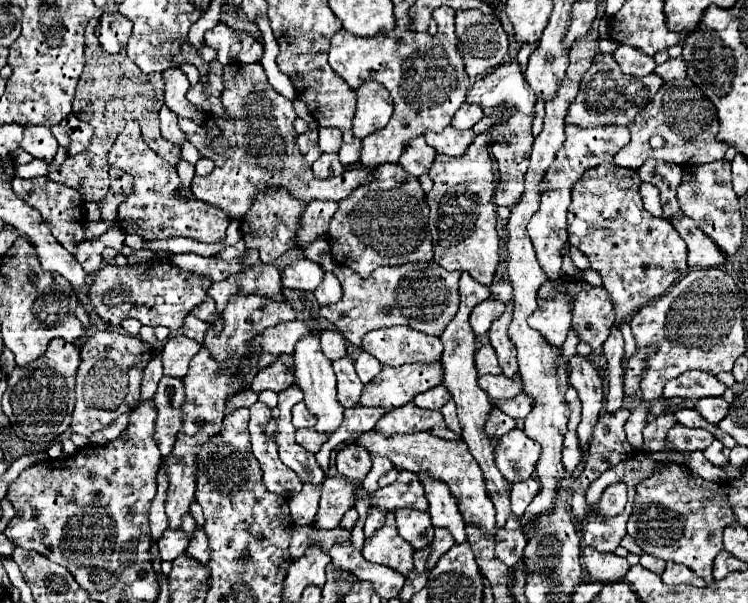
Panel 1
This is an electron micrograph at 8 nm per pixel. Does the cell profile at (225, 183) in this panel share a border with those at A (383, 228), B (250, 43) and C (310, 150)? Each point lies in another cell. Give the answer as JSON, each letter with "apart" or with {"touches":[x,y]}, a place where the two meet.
{"A":{"touches":[359,186]},"B":{"touches":[247,63]},"C":{"touches":[300,152]}}

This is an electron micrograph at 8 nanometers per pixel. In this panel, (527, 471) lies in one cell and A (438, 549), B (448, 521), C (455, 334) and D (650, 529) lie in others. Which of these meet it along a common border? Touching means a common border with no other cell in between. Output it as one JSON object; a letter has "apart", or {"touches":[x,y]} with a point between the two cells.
{"A":"apart","B":"apart","C":{"touches":[497,467]},"D":"apart"}

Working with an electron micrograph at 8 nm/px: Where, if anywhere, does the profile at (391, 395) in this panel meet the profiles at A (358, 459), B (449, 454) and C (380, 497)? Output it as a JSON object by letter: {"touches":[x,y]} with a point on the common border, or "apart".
{"A":"apart","B":"apart","C":"apart"}

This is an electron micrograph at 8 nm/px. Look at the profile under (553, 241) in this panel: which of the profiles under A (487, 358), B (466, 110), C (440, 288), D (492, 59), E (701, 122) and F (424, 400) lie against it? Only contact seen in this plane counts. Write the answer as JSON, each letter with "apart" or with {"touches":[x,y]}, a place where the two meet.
{"A":"apart","B":"apart","C":"apart","D":"apart","E":{"touches":[625,145]},"F":"apart"}

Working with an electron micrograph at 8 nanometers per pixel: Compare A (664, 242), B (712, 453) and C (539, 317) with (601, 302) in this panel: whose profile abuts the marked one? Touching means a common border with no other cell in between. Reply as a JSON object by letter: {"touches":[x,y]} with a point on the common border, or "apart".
{"A":{"touches":[611,301]},"B":"apart","C":{"touches":[572,303]}}

